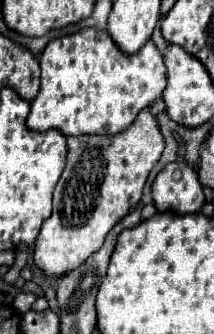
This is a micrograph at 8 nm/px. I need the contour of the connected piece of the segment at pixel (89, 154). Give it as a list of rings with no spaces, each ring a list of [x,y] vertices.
[[[144,109],[126,131],[114,137],[68,137],[66,145],[68,159],[54,189],[52,215],[44,221],[34,245],[34,263],[44,271],[44,277],[62,277],[74,271],[102,247],[108,231],[138,205],[144,183],[164,149],[160,127],[150,109]]]

